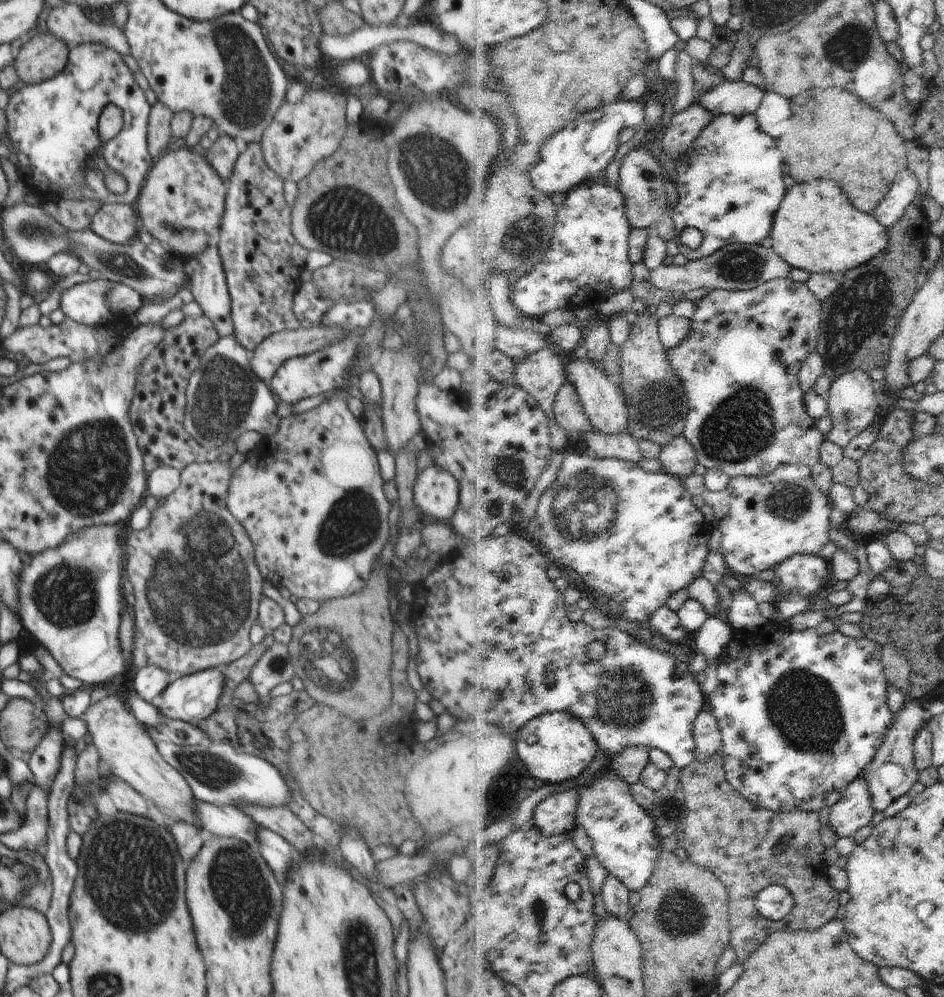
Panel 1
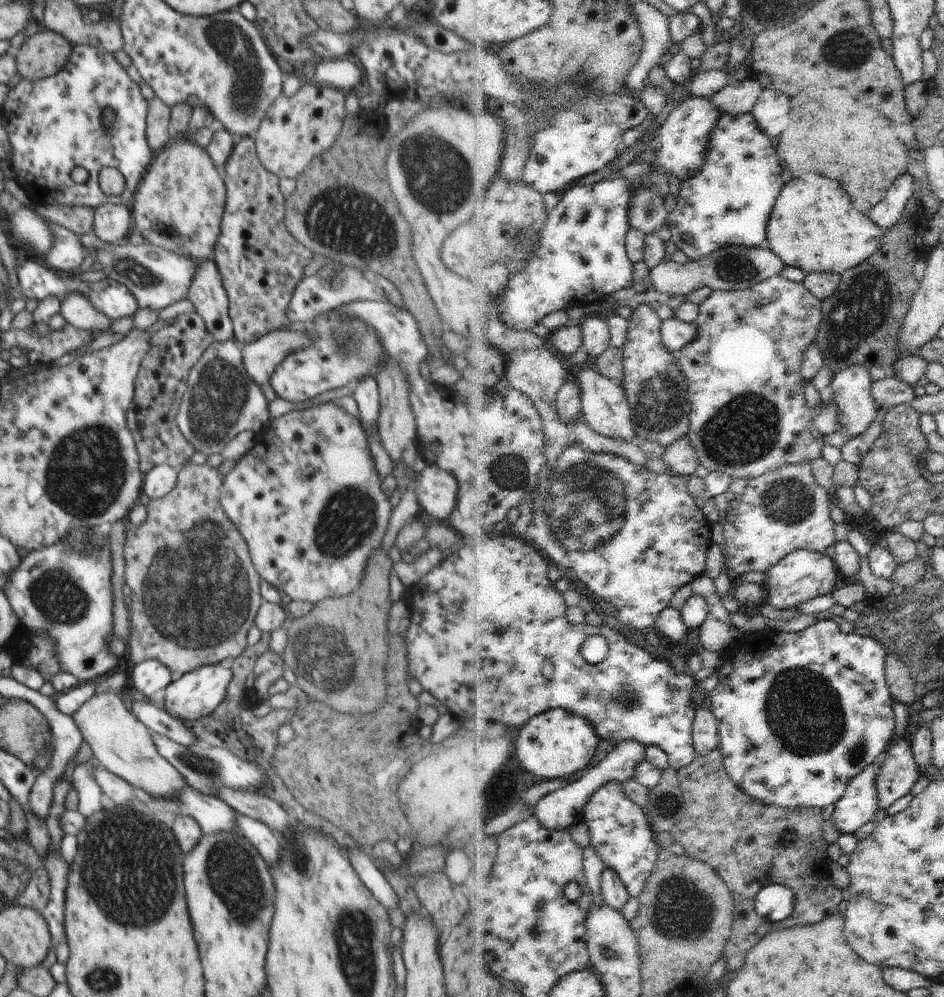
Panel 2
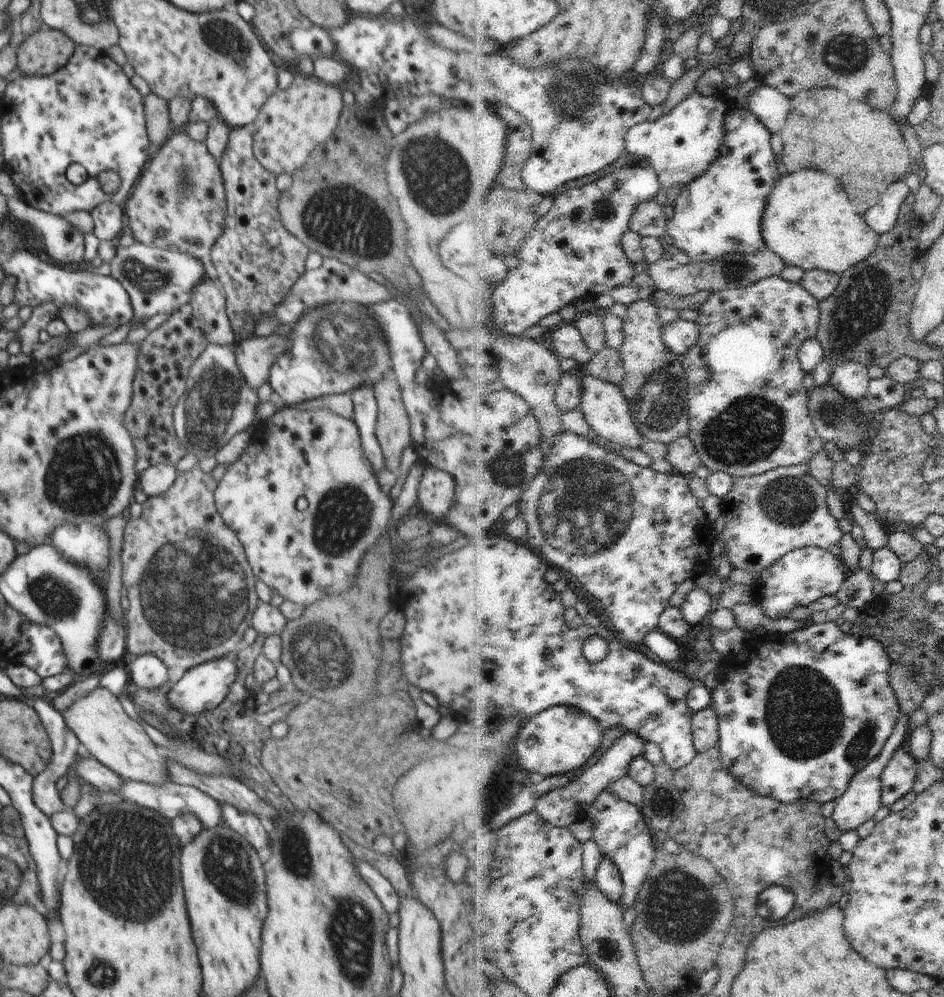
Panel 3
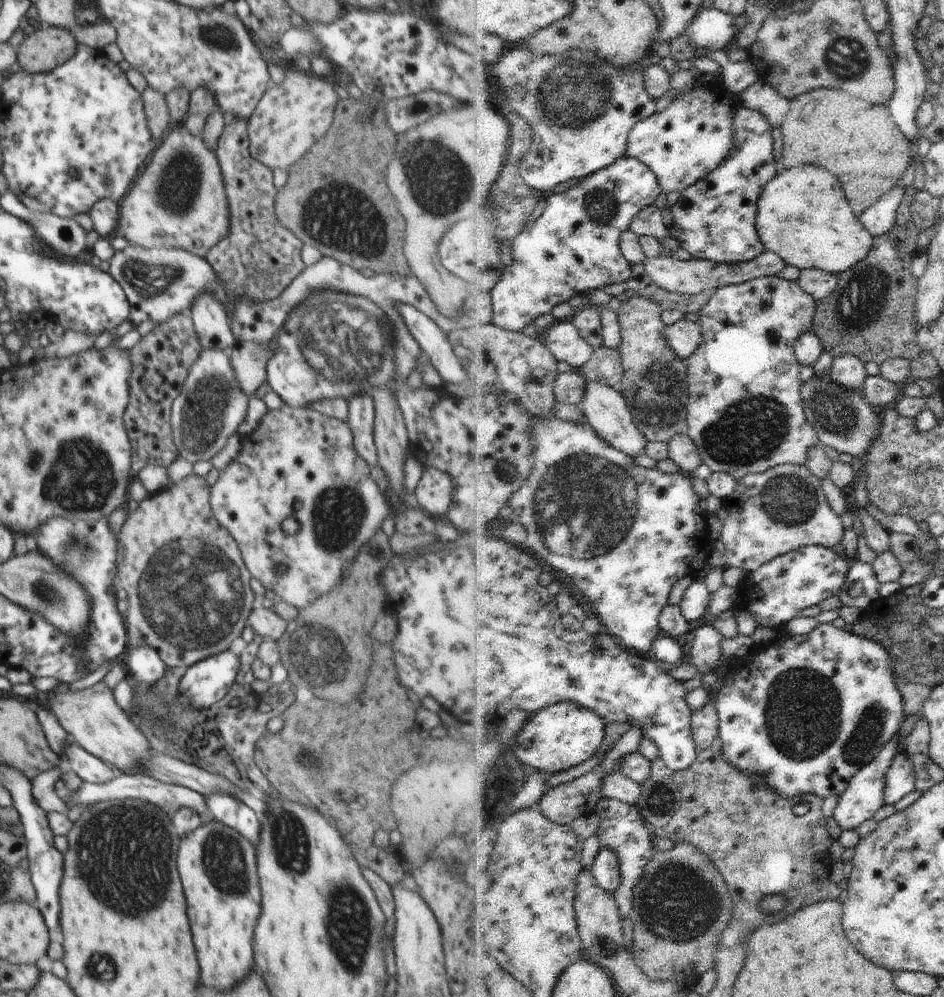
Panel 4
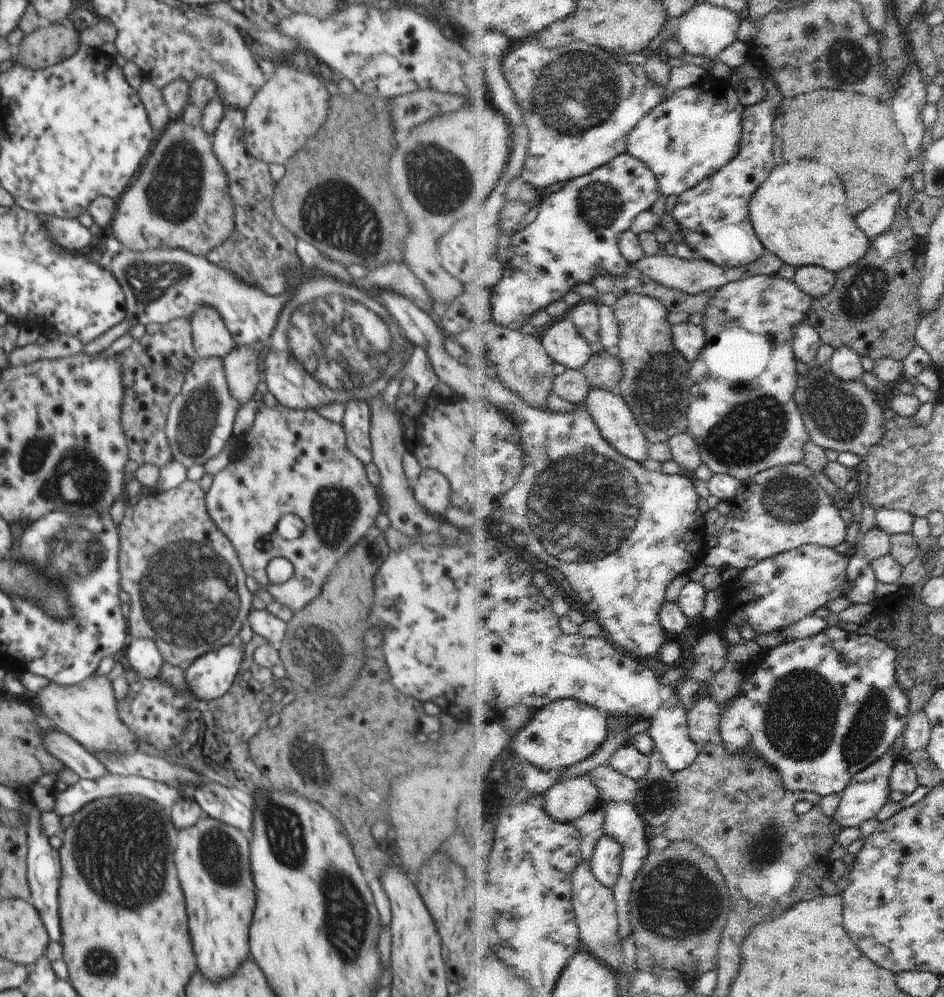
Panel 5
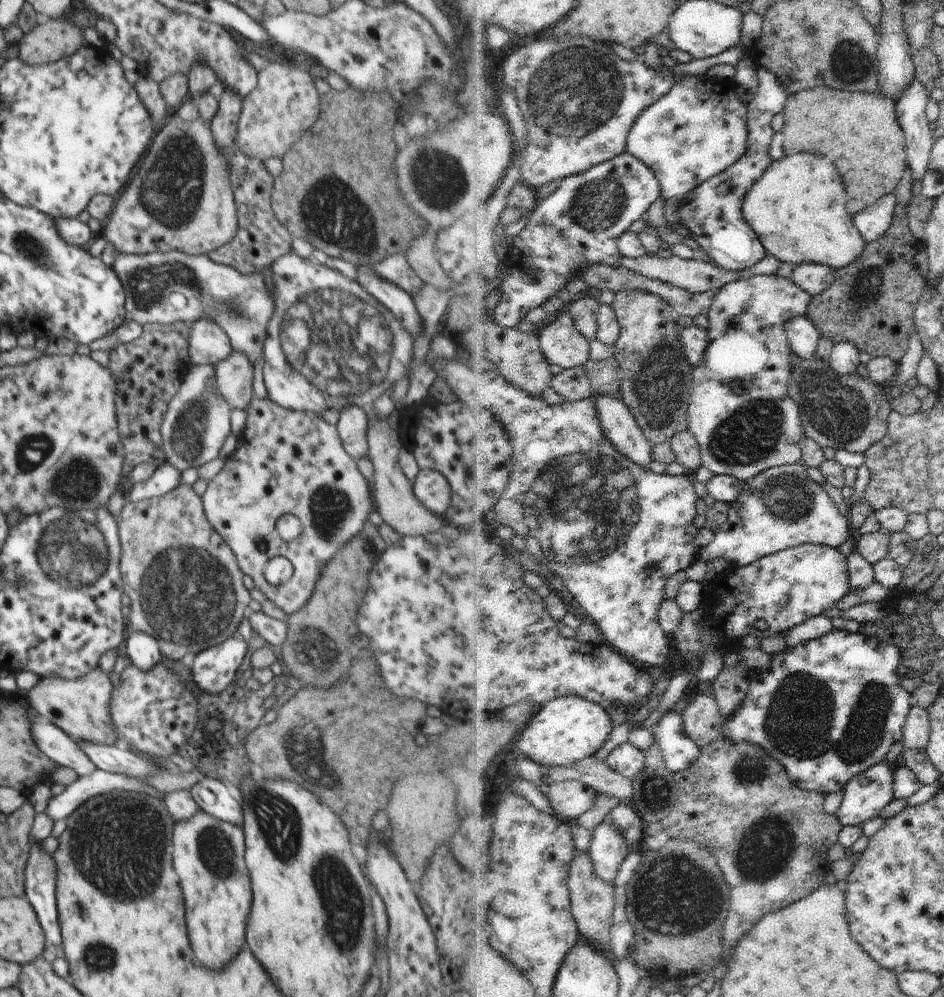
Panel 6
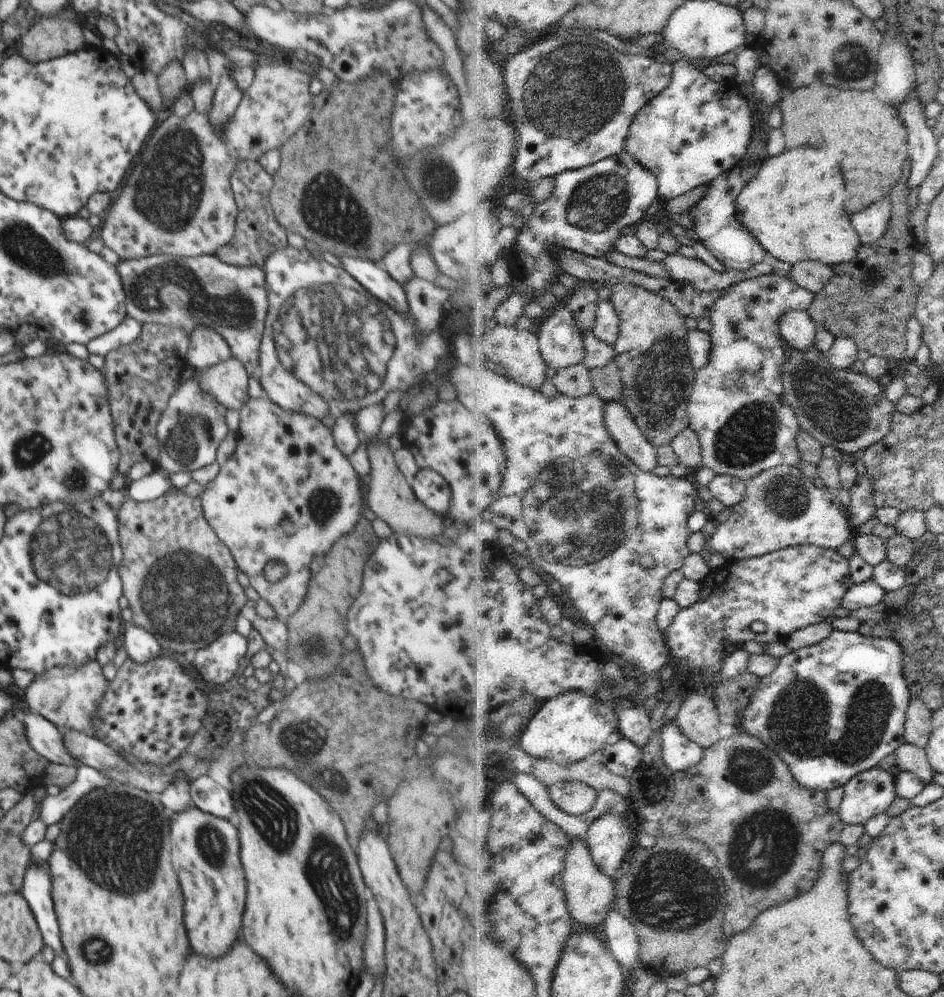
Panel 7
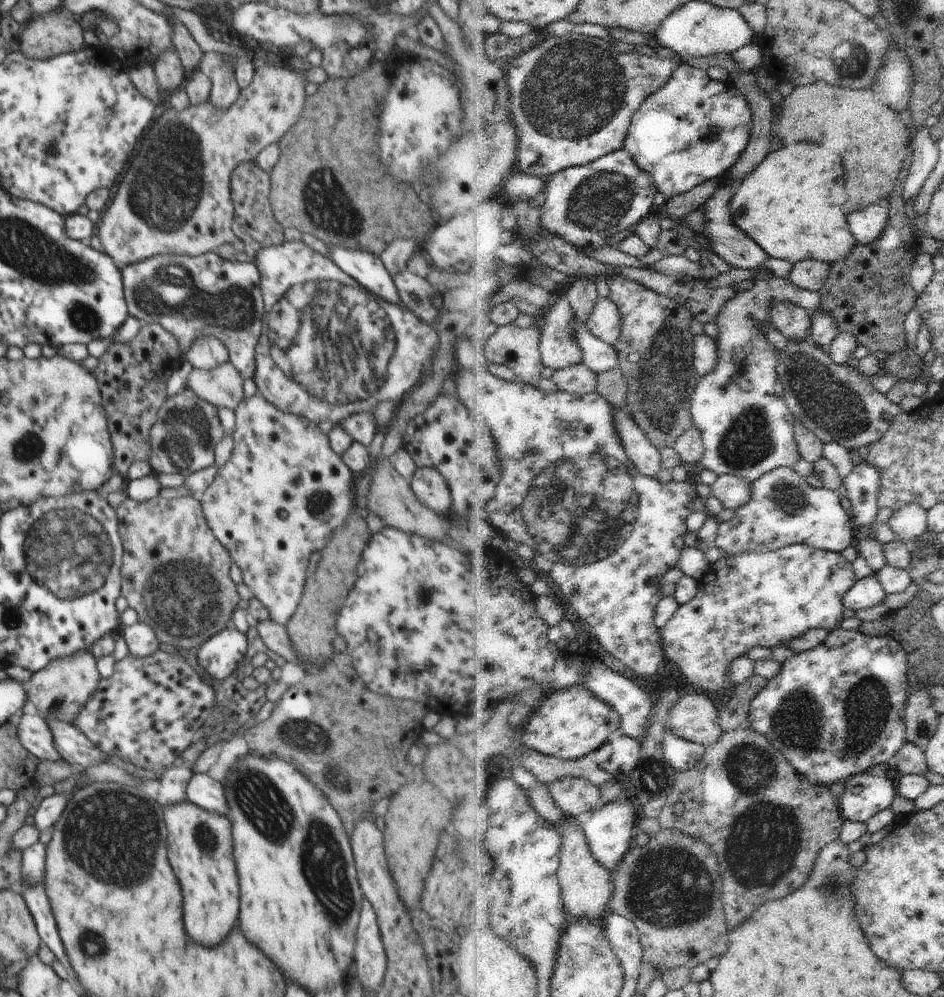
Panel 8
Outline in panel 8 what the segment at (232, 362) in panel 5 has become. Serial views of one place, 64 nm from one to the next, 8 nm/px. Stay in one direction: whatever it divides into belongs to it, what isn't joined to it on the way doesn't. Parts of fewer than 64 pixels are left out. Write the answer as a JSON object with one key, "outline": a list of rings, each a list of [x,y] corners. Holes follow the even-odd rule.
{"outline":[[[227,361],[214,371],[193,369],[185,388],[193,391],[197,399],[204,400],[214,407],[235,410],[246,398],[243,394],[243,380]]]}

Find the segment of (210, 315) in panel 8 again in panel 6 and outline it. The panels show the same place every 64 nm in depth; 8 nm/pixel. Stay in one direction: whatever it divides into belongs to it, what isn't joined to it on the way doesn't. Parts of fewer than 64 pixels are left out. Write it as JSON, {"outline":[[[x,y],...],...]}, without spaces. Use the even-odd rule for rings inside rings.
{"outline":[[[177,251],[132,255],[120,253],[112,266],[125,293],[125,310],[128,318],[144,326],[183,323],[192,326],[194,321],[212,320],[228,336],[233,351],[240,352],[253,365],[256,376],[263,376],[263,343],[267,325],[275,305],[261,273],[240,273],[233,267],[212,261],[207,255],[189,256]]]}

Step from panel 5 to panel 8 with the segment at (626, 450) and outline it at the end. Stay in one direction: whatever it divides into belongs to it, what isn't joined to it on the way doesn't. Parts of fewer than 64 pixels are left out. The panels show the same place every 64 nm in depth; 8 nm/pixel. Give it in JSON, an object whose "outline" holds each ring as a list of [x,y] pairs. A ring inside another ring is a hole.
{"outline":[[[616,409],[615,413],[617,429],[623,437],[628,455],[644,475],[656,478],[663,469],[663,452],[650,441],[632,414],[628,415],[624,410]]]}

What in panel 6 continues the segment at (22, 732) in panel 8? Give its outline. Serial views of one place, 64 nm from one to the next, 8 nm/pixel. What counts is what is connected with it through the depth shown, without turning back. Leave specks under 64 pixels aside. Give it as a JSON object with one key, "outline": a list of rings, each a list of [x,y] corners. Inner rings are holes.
{"outline":[[[36,715],[32,716],[30,722],[36,746],[50,760],[54,760],[60,767],[71,768],[78,776],[88,776],[98,770],[98,766],[82,752],[78,741],[69,737],[61,728]]]}

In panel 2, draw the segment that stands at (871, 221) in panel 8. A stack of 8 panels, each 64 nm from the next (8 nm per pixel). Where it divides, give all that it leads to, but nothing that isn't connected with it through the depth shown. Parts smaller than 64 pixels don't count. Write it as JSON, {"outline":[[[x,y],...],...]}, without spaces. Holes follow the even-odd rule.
{"outline":[[[909,172],[902,174],[894,182],[886,198],[869,212],[872,220],[876,224],[880,224],[886,231],[894,228],[904,218],[904,212],[906,212],[910,199],[917,195],[917,193],[914,193],[917,188],[914,184],[915,181],[916,179]]]}

